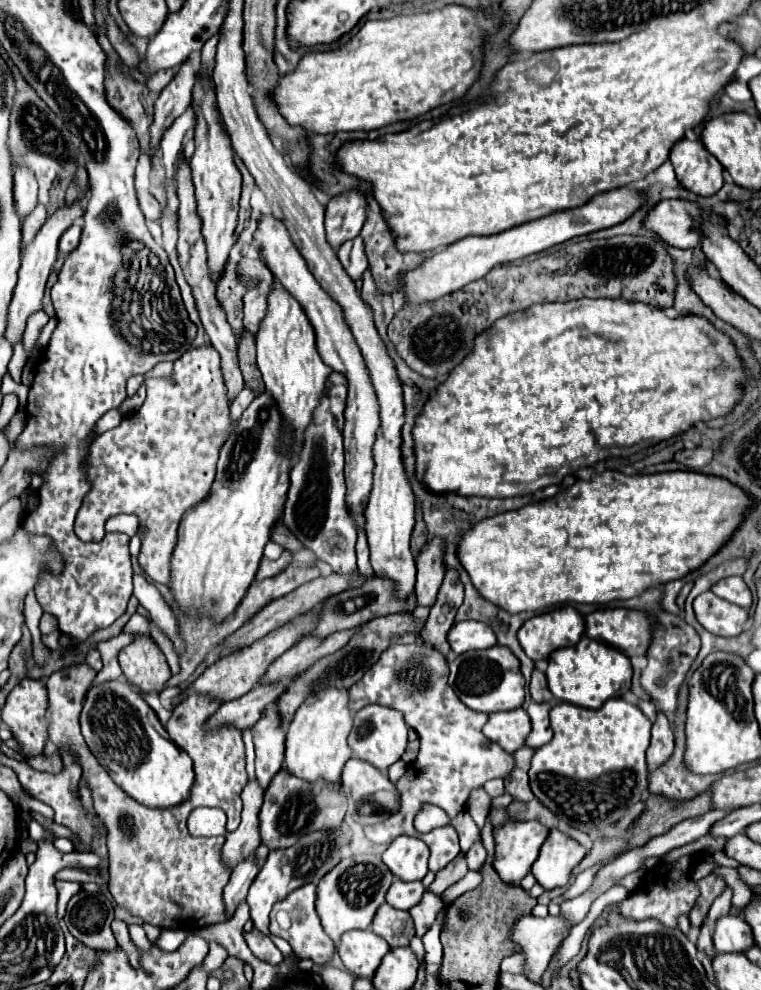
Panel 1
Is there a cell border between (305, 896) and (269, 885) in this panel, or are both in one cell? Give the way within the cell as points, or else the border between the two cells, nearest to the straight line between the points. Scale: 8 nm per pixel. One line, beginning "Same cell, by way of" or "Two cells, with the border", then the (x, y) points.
Two cells, with the border (293, 952), (292, 946), (288, 941), (270, 933), (272, 909), (277, 902), (287, 897), (292, 891), (308, 883), (317, 884)

